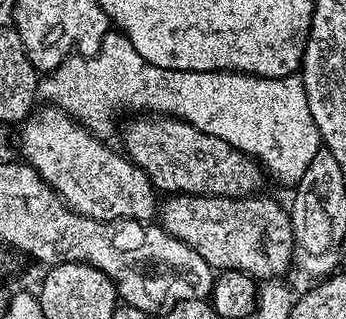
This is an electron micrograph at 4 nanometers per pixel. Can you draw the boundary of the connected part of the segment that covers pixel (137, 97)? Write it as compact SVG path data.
M111 32L100 42L100 51L93 58L65 58L57 70L41 77L38 90L46 103L54 104L55 109L63 110L65 114L76 119L81 126L96 132L103 122L108 122L112 114L119 110L153 110L156 116L171 116L173 119L183 119L190 125L200 129L210 136L218 136L227 144L251 155L265 167L267 165L284 182L295 184L310 168L310 160L322 148L320 133L314 124L314 116L310 116L310 104L304 91L304 83L299 77L257 78L251 79L252 87L243 90L236 86L235 77L228 76L224 82L224 90L216 90L217 75L211 70L167 70L158 68L146 60L130 44L125 34Z

